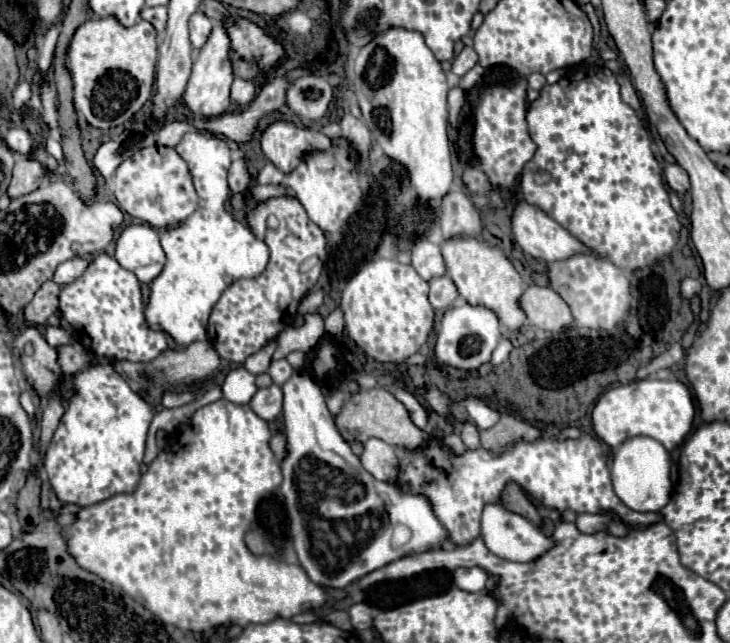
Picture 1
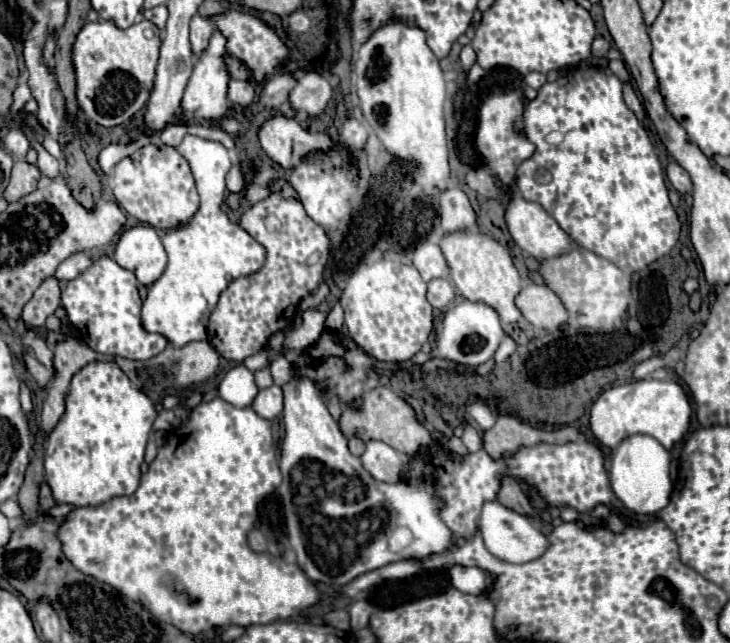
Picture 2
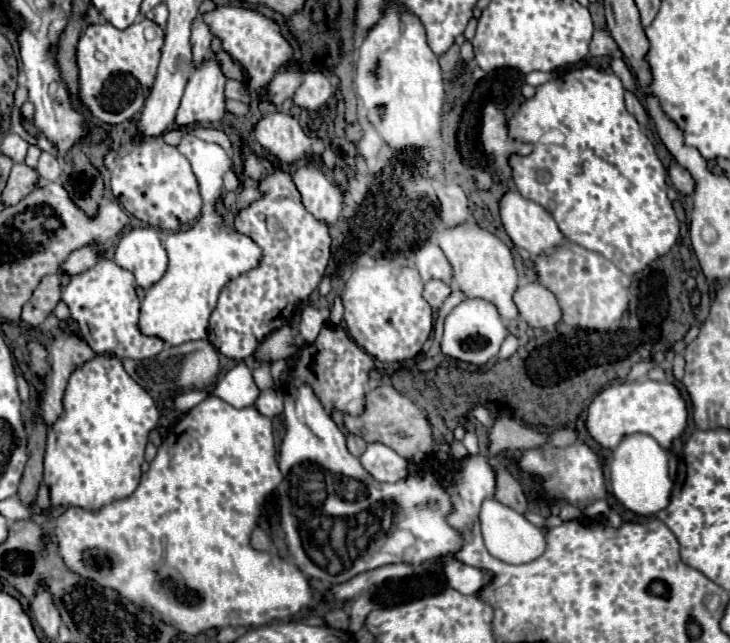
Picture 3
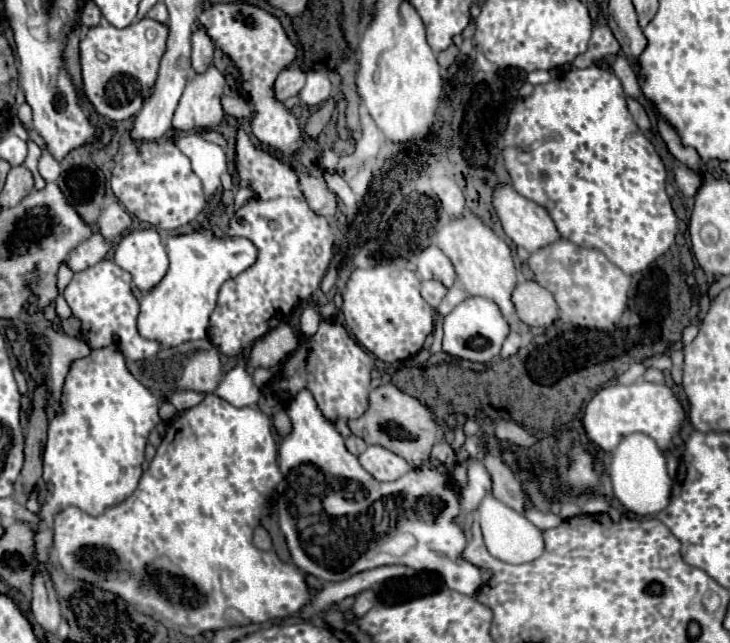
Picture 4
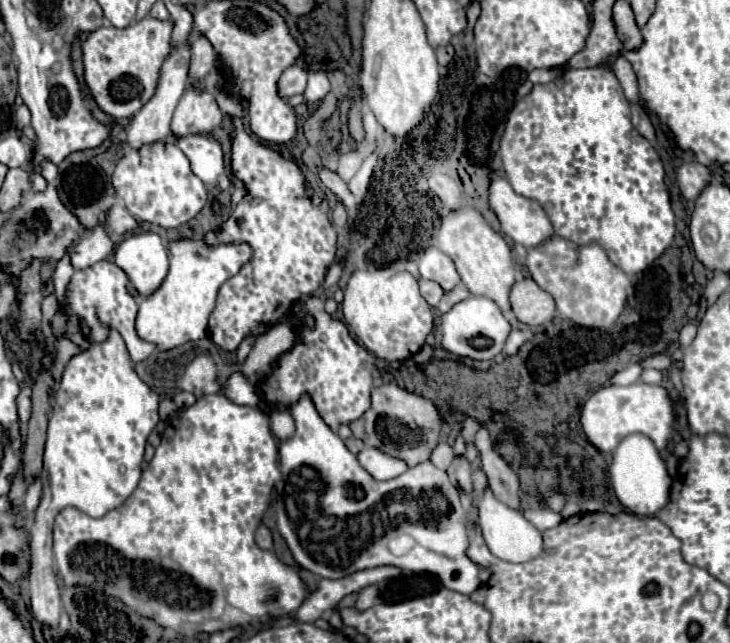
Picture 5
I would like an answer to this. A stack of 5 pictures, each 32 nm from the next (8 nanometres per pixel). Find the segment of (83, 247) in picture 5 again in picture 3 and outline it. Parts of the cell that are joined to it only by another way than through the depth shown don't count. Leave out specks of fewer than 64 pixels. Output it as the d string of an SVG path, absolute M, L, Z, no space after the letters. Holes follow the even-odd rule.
M80 248L80 250L74 250L68 260L60 266L58 274L68 274L68 276L76 276L84 270L88 270L92 264L96 264L96 260L100 258L100 252L96 252L94 248Z

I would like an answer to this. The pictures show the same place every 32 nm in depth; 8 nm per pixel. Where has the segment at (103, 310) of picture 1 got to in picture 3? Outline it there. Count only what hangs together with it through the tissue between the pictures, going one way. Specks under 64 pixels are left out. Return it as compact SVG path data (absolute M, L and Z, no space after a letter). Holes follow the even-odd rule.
M100 258L92 268L74 276L62 288L62 302L70 310L70 318L78 324L80 338L96 352L118 358L146 360L164 348L158 336L144 336L138 328L140 300L136 294L136 280L132 272L120 268L114 260Z

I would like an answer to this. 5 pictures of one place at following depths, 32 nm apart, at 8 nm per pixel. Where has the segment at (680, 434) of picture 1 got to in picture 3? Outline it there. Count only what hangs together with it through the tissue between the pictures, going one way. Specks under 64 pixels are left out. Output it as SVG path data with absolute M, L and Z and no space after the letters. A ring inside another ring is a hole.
M636 380L626 384L614 384L602 390L588 408L588 432L592 438L608 450L614 450L624 436L642 432L650 434L662 448L670 448L672 440L680 438L688 424L688 404L680 390L670 382L656 382L656 380Z

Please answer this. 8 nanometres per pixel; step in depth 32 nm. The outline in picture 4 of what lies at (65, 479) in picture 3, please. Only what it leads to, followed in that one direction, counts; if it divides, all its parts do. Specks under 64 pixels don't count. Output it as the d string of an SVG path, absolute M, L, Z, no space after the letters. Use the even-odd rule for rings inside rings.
M114 346L92 350L88 358L72 364L60 408L62 412L50 420L44 452L46 504L40 510L42 524L36 528L36 550L42 564L52 552L54 514L66 506L76 506L98 516L136 490L148 434L160 422L158 398L128 372L124 356Z

